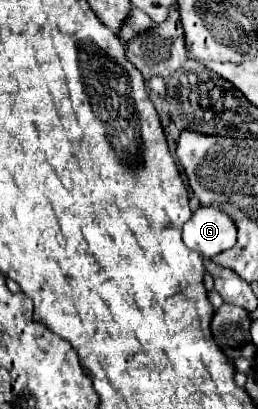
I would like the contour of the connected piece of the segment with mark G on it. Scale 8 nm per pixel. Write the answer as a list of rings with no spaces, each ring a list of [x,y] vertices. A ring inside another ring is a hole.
[[[200,205],[184,225],[182,241],[188,249],[194,249],[204,257],[214,257],[234,247],[236,225],[224,211]]]

